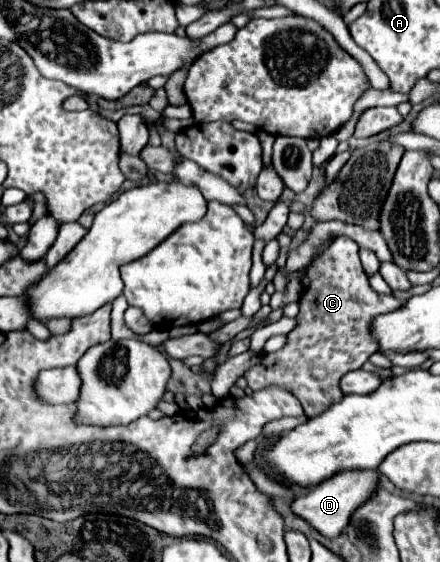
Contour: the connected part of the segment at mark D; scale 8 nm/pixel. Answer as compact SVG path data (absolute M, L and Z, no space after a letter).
M345 470L345 472L337 472L335 476L327 478L325 482L321 482L317 486L313 486L309 490L309 494L297 496L295 500L289 502L289 506L291 506L293 514L303 518L321 536L337 538L343 532L343 528L347 526L353 510L357 506L361 506L361 502L365 502L365 498L369 498L369 494L373 494L375 488L377 488L377 472L375 470Z

